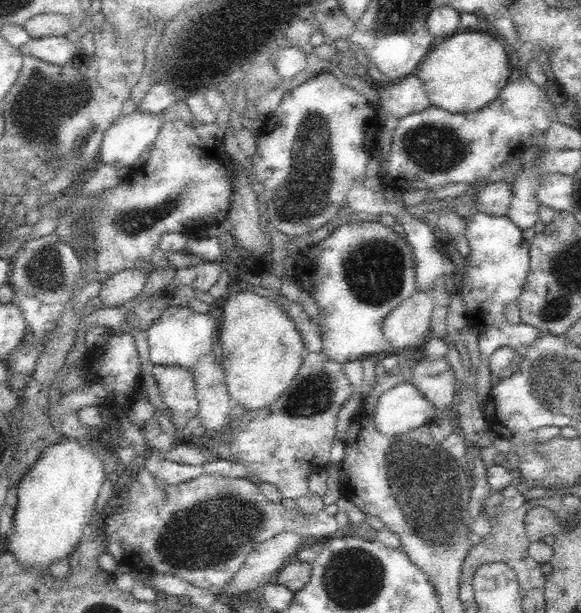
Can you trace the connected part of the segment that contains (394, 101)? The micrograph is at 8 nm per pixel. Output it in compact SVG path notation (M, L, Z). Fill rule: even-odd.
M415 74L403 80L397 80L389 86L381 86L379 96L381 96L381 106L377 108L377 114L381 124L391 116L397 116L401 120L405 116L423 112L429 106L433 106L423 88L421 78L417 78Z

